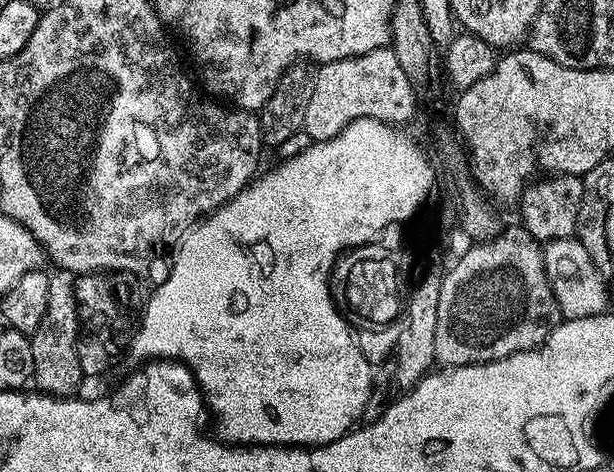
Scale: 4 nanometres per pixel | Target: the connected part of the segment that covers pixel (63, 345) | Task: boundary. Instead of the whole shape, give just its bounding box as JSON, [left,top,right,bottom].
[30,269,84,396]

